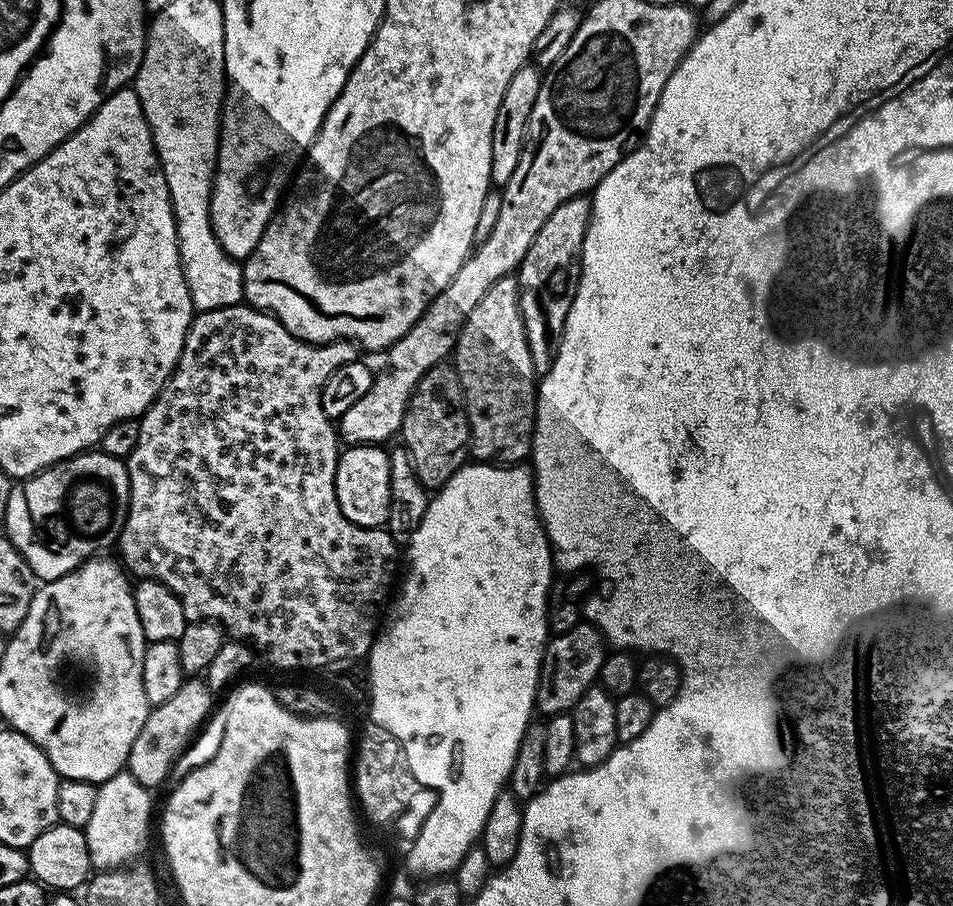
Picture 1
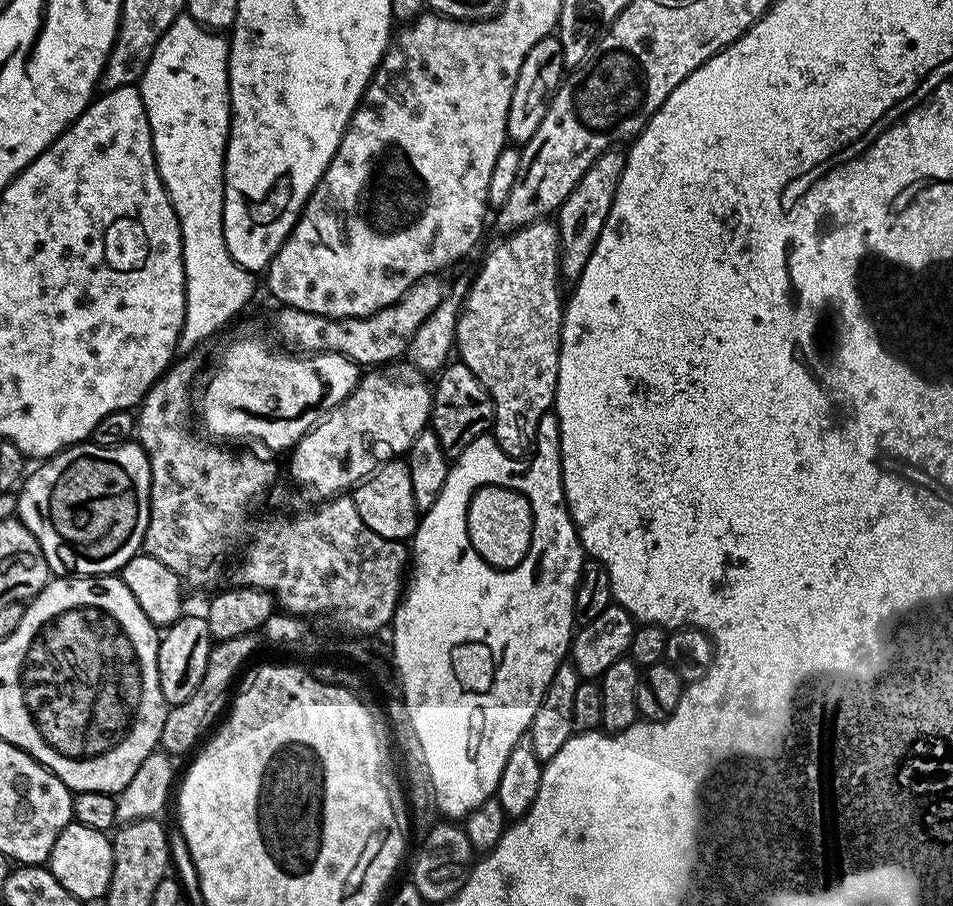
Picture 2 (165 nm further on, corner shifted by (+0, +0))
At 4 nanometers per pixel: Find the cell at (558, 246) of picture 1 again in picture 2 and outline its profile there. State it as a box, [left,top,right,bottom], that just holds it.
[558,150,624,278]

